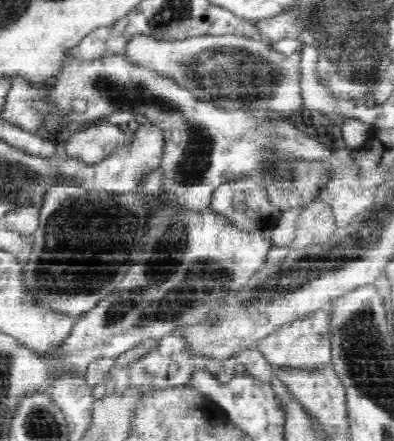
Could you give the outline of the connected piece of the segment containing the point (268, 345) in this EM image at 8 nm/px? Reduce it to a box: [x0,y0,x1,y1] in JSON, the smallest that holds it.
[258,301,333,372]

